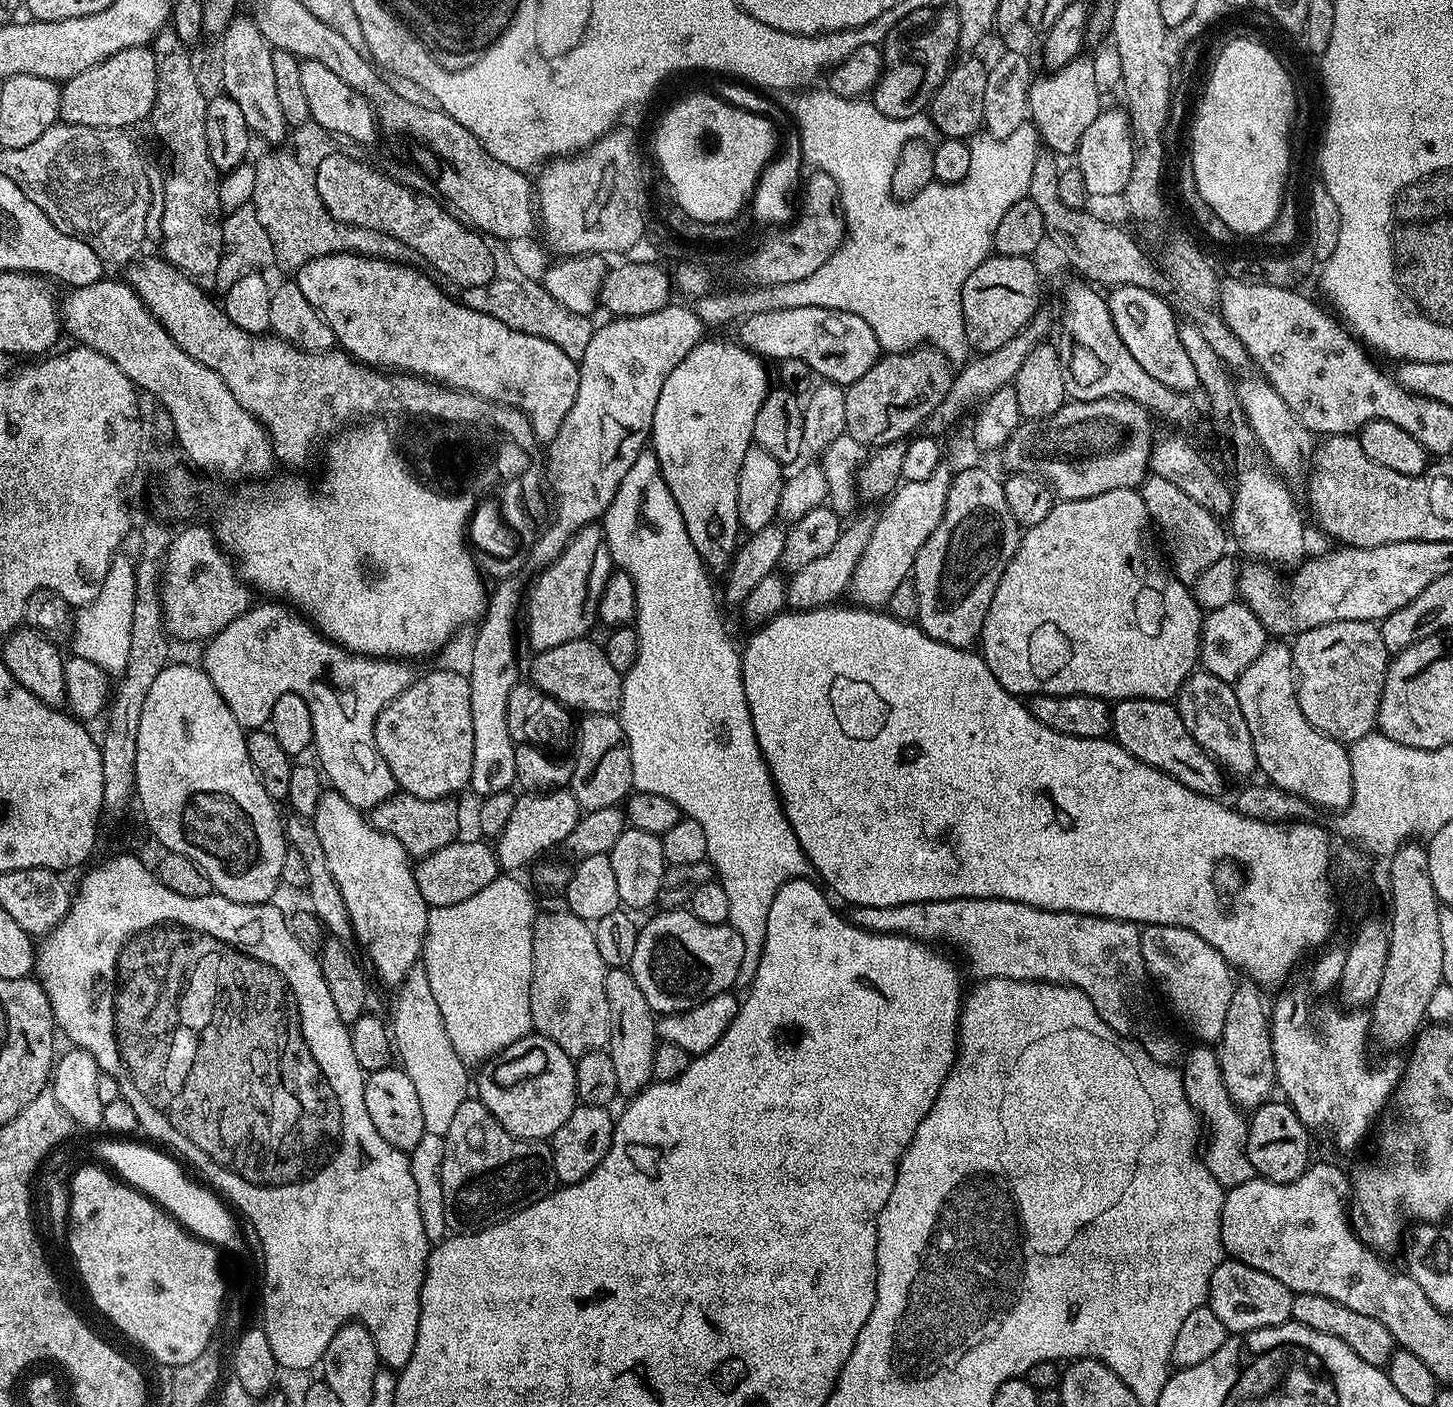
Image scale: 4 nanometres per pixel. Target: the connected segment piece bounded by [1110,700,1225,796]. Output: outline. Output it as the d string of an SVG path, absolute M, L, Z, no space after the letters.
M1117 700L1111 705L1111 739L1121 744L1134 758L1170 774L1203 796L1219 793L1225 773L1212 755L1198 746L1186 730L1175 703L1166 700Z

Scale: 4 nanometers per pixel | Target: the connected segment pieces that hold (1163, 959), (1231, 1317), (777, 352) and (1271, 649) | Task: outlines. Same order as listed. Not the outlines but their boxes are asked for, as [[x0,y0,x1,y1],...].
[[1139,925,1235,1044],[1206,1258,1293,1334],[739,306,882,386],[1234,642,1354,810]]

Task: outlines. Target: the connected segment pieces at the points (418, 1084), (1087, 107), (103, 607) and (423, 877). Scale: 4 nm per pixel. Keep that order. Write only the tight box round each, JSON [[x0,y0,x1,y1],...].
[[390,962,470,1136],[1028,58,1100,157],[71,555,136,674],[413,838,502,908]]

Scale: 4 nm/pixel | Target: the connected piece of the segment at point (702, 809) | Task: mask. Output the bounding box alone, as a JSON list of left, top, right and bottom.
[602,450,810,962]

